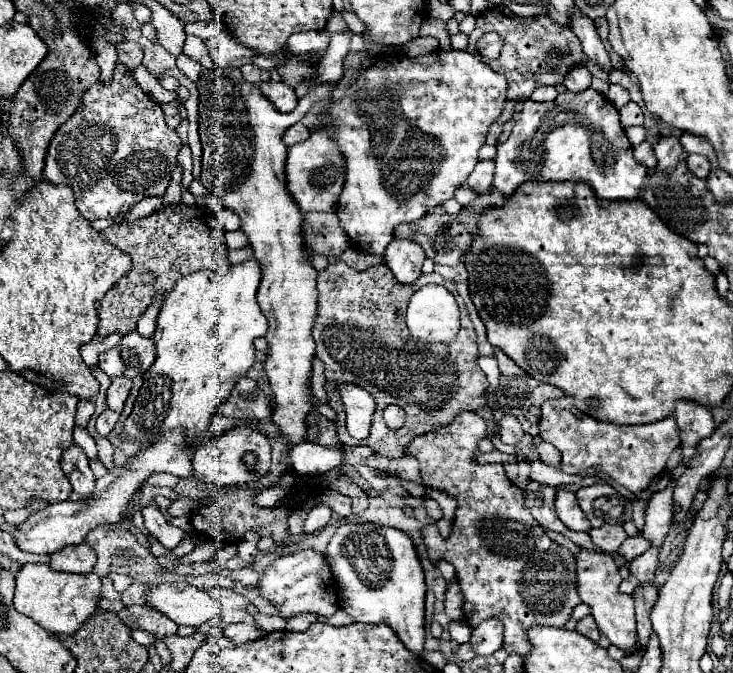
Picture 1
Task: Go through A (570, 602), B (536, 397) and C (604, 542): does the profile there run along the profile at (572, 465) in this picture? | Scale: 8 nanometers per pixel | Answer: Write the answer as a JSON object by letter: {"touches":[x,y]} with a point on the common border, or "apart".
{"A":"apart","B":{"touches":[544,403]},"C":"apart"}

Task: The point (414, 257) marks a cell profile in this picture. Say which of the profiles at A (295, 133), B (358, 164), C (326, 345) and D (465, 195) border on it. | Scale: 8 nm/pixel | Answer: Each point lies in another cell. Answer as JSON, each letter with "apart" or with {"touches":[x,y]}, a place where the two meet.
{"A":"apart","B":{"touches":[386,246]},"C":{"touches":[396,280]},"D":"apart"}

